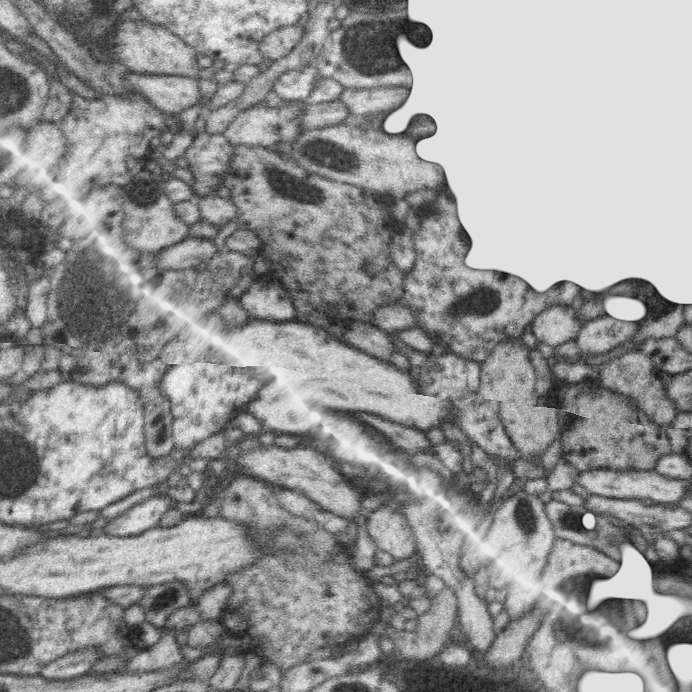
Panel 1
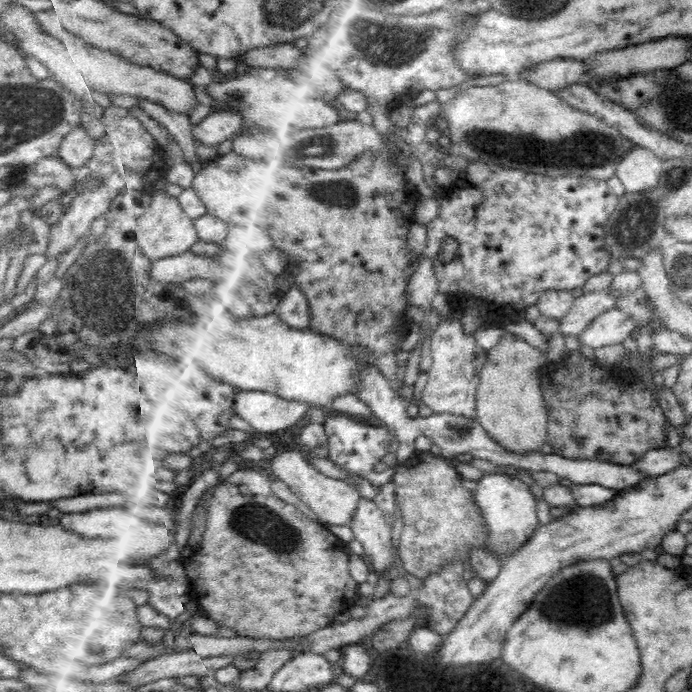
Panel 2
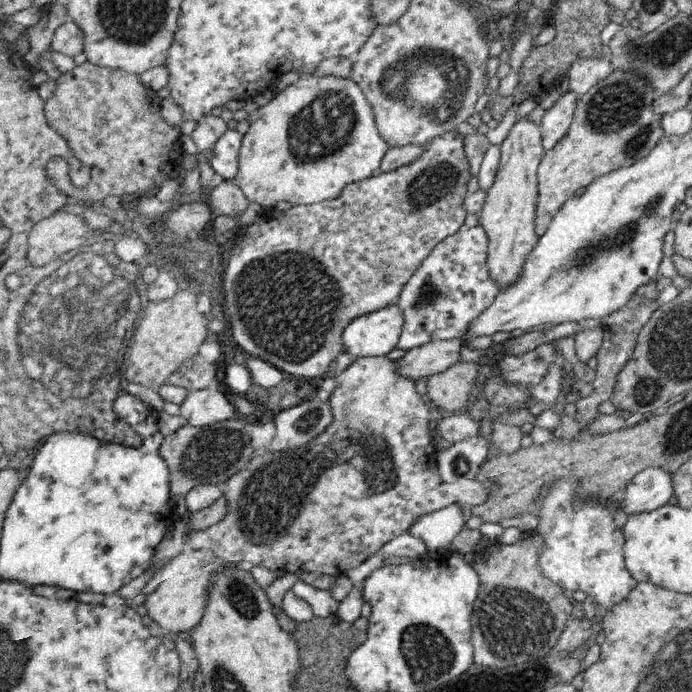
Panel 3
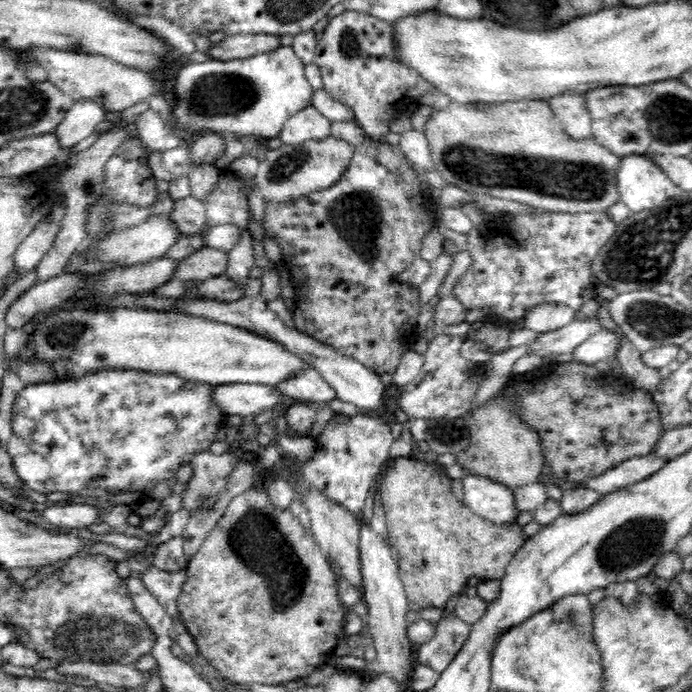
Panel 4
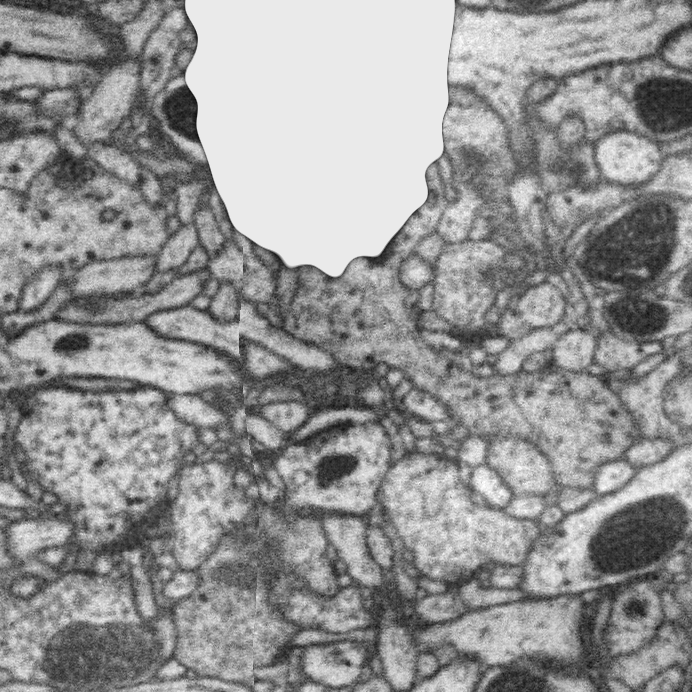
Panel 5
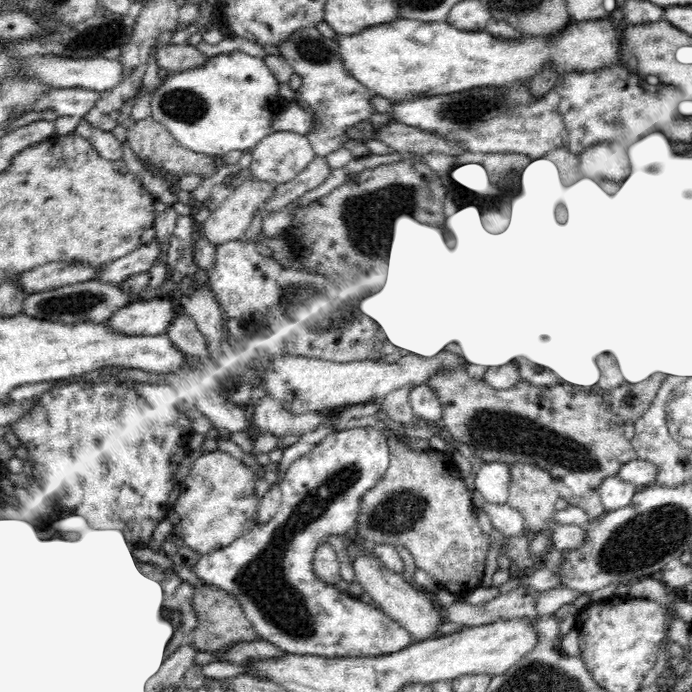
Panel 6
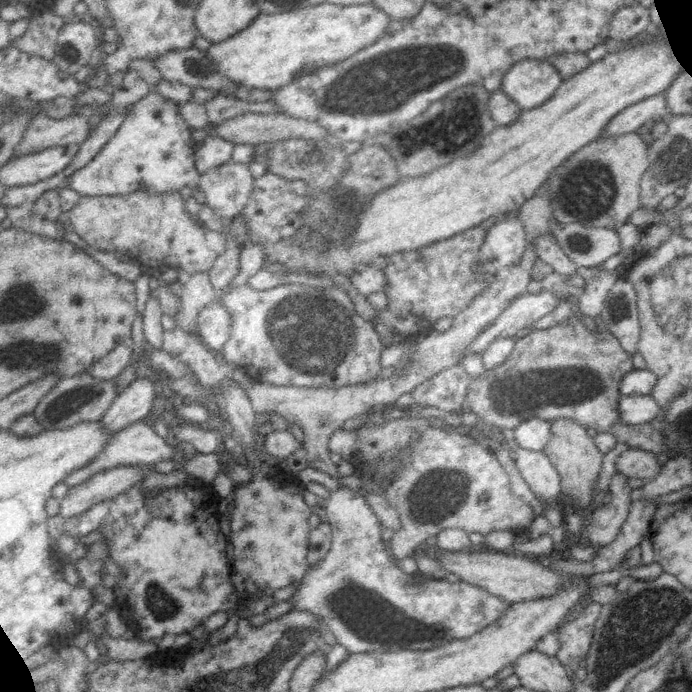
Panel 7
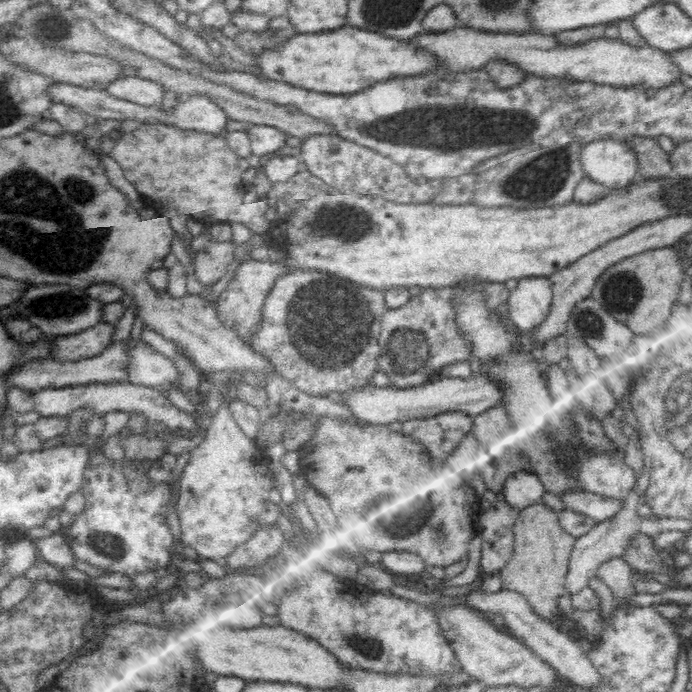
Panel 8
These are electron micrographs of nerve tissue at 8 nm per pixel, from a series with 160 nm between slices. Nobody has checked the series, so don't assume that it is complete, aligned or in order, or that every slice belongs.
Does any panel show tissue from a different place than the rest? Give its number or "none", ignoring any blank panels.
3

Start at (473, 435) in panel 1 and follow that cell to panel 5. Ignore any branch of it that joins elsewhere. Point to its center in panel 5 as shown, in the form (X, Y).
(418, 405)

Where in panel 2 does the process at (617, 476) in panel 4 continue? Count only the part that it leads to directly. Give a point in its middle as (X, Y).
(656, 462)

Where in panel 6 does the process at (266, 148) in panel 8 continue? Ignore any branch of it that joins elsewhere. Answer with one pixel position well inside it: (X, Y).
(293, 119)

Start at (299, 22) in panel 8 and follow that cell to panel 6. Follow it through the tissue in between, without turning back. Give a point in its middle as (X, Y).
(354, 4)

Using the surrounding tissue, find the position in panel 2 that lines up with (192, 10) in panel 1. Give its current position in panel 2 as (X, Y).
(210, 15)

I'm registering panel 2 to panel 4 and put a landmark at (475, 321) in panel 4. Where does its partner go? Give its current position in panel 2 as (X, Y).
(476, 305)

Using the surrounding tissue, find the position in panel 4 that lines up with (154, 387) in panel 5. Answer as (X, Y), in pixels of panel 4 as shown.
(151, 379)

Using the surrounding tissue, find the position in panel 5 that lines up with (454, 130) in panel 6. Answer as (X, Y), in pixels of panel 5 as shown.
(458, 113)

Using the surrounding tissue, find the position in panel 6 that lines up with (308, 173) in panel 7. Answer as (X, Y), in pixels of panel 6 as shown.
(364, 172)

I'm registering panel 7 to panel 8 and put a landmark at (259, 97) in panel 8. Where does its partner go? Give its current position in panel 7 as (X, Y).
(178, 119)

